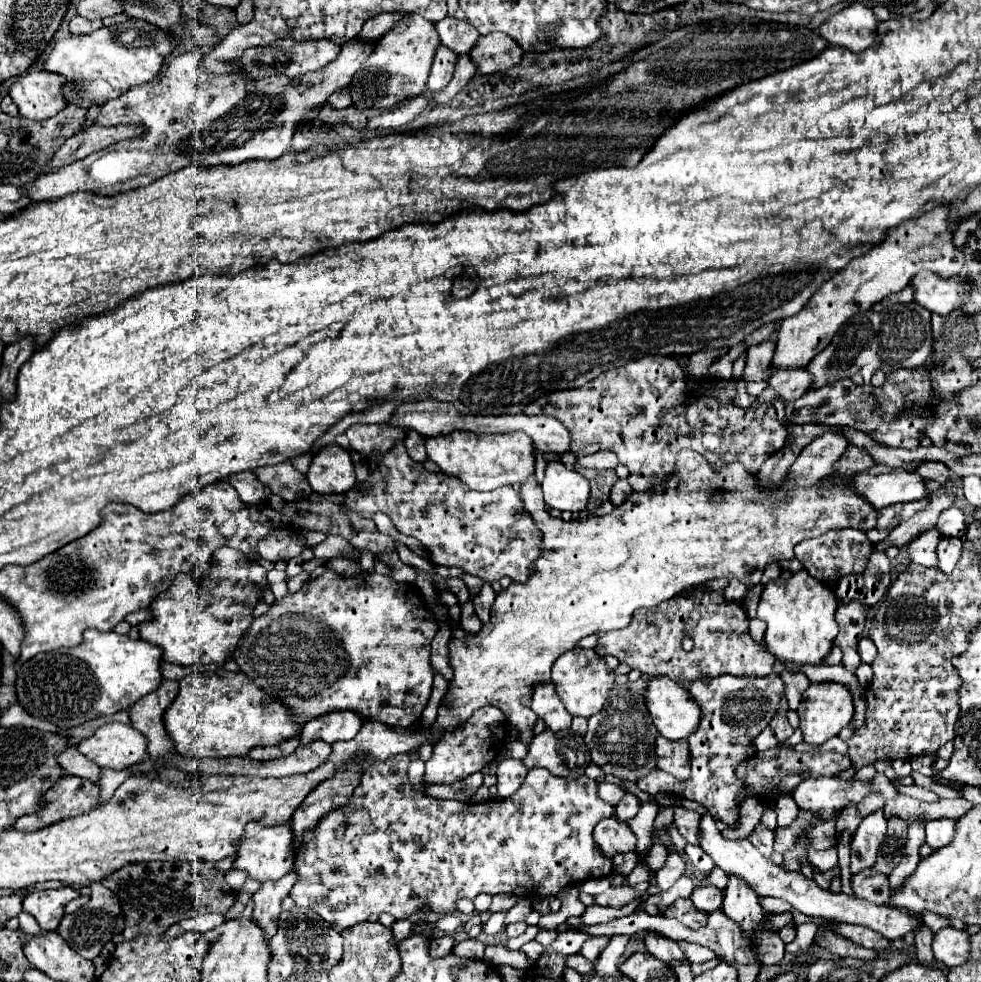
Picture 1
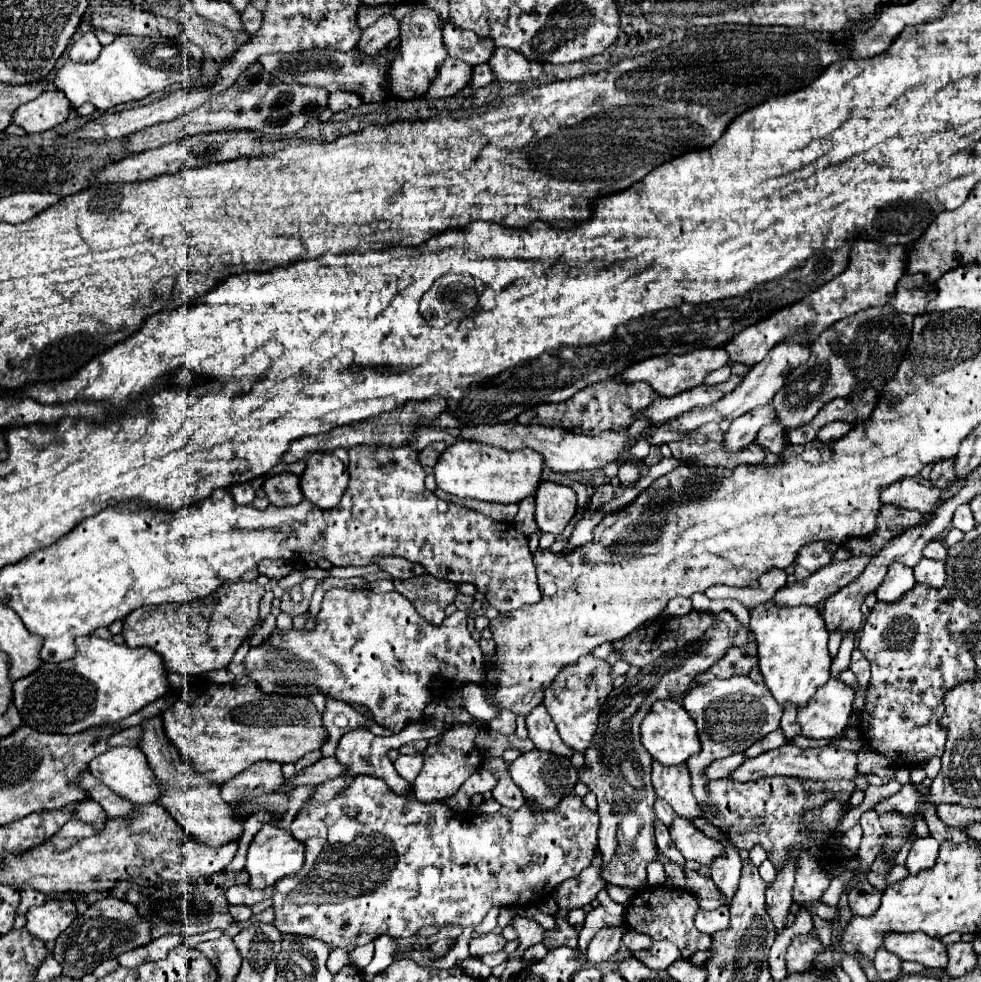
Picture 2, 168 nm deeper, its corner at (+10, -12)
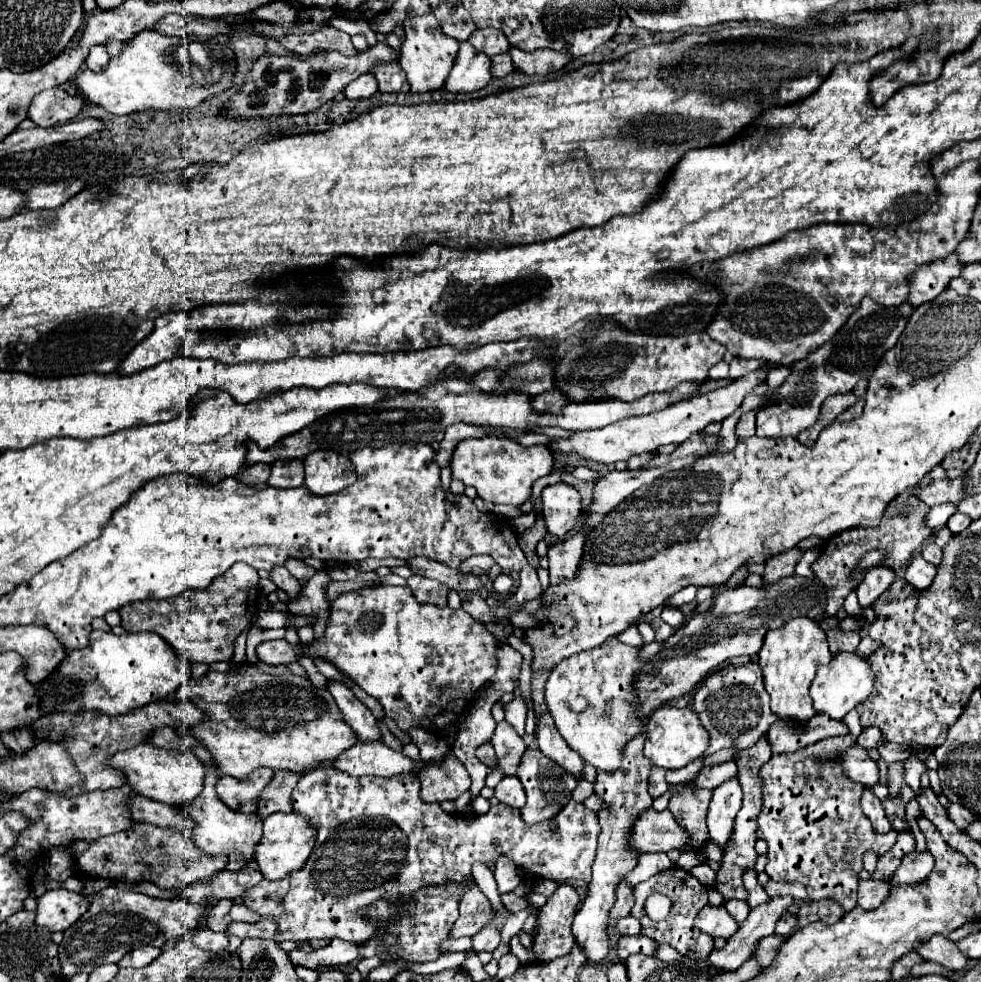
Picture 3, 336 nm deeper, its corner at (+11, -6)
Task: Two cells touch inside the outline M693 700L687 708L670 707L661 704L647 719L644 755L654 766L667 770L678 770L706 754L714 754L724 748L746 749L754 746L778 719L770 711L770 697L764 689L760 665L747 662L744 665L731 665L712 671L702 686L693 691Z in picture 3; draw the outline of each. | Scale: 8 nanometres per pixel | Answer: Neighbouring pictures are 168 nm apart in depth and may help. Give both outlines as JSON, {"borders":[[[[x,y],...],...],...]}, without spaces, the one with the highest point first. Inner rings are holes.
{"borders":[[[[756,662],[712,671],[692,695],[690,706],[710,735],[706,754],[714,754],[724,748],[750,748],[758,739],[765,737],[770,726],[778,720],[770,711],[770,697],[764,689],[762,670]]],[[[661,704],[649,715],[645,731],[644,755],[654,766],[664,771],[687,767],[693,761],[703,758],[706,755],[706,749],[709,748],[710,735],[691,706],[677,708]]]]}

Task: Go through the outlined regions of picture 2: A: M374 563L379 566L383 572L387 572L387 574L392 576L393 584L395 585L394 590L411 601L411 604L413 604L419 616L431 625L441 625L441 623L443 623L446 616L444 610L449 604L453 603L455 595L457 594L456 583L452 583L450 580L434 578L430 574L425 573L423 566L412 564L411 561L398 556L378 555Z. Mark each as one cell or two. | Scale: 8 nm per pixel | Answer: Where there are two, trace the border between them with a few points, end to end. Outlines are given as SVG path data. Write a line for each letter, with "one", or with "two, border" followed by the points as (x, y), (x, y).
A: two, border (424, 574), (408, 577), (393, 579)

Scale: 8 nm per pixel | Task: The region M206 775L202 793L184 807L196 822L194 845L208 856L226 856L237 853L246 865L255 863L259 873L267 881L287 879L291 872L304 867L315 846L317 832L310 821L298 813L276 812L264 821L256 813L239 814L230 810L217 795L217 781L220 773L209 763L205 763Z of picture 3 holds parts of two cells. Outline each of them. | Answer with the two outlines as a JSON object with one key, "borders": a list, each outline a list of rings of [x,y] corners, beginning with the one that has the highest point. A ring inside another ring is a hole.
{"borders":[[[[205,763],[206,775],[202,793],[184,807],[188,815],[196,822],[193,837],[194,845],[208,856],[226,856],[237,853],[242,856],[246,865],[255,861],[255,847],[262,838],[263,820],[256,813],[250,815],[239,814],[230,810],[217,795],[217,781],[220,773],[209,763]]],[[[276,812],[263,821],[262,838],[255,847],[255,865],[267,881],[287,879],[291,872],[304,867],[315,846],[317,832],[310,821],[298,813]]]]}

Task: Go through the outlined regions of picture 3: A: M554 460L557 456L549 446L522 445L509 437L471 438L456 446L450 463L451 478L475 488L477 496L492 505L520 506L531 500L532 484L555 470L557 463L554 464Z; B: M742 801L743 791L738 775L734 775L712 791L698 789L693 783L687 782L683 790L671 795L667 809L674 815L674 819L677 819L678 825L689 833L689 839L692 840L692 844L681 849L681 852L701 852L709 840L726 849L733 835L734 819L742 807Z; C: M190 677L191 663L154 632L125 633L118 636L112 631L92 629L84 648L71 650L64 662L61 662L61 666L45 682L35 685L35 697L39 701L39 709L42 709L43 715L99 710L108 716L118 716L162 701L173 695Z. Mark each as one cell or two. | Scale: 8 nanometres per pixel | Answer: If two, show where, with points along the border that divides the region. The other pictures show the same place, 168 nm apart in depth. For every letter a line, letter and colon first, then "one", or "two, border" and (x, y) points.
A: one
B: two, border (712, 791), (706, 810), (706, 829), (710, 839)
C: one

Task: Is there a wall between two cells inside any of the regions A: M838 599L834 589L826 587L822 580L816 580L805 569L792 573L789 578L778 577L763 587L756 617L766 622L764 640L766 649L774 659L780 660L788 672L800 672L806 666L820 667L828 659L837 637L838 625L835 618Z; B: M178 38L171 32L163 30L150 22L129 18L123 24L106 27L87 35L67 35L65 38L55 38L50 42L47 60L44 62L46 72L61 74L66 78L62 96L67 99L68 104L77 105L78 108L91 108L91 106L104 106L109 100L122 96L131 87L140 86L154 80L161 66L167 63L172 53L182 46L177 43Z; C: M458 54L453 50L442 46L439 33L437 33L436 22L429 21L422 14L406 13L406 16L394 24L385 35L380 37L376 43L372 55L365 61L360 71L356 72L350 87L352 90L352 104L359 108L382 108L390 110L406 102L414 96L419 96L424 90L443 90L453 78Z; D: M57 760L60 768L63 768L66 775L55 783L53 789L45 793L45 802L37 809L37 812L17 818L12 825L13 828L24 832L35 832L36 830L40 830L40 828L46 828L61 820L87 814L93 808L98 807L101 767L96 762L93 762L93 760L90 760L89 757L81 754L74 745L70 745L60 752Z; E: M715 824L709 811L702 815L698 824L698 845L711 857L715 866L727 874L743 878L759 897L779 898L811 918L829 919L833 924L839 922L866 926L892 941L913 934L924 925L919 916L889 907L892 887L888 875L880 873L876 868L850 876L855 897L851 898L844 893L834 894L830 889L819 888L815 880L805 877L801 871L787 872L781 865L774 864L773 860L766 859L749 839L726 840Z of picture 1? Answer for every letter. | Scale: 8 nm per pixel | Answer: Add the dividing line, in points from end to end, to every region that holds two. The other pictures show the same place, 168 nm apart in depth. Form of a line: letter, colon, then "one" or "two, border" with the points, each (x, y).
A: one
B: one
C: two, border (442, 46), (435, 52), (432, 58), (425, 85), (426, 88)
D: two, border (66, 774), (84, 777), (98, 785)
E: two, border (855, 897), (871, 902), (887, 905)

